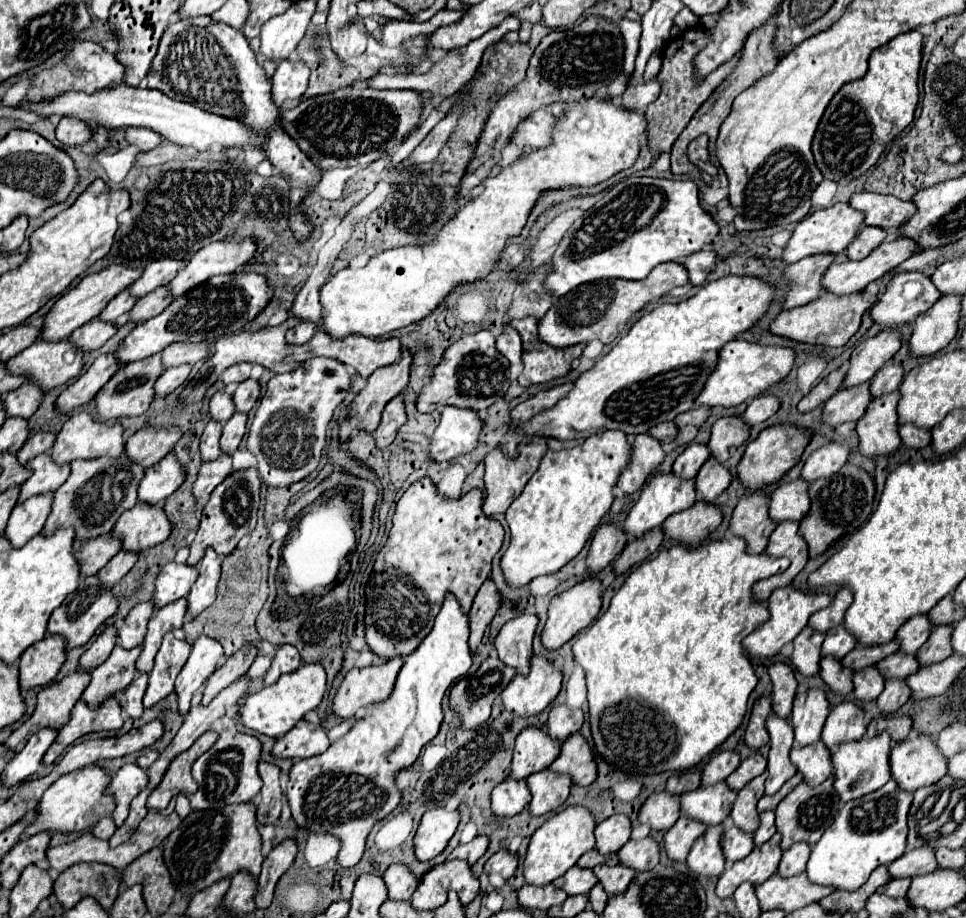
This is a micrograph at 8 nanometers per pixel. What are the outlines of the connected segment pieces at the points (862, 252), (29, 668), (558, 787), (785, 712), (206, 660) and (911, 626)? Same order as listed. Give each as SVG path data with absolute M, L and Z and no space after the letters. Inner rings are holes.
M866 226L858 232L858 236L848 244L846 248L846 256L850 260L860 260L866 258L866 254L870 254L876 246L882 244L882 240L886 238L884 230L876 230L874 226Z
M58 634L44 638L44 642L36 642L36 646L30 646L18 660L22 690L50 684L64 662L66 640Z
M550 768L528 776L526 782L532 792L532 802L528 804L532 816L542 816L546 812L558 810L566 802L572 786L572 778L568 774L556 774Z
M774 662L774 664L770 664L768 672L770 672L770 678L774 682L772 710L774 710L776 716L786 718L786 716L790 716L794 694L796 694L796 688L798 688L798 682L794 678L794 670L792 670L790 664Z
M200 636L192 648L188 662L176 678L176 694L178 694L178 712L186 714L190 710L190 700L194 692L208 680L208 676L216 670L216 662L222 658L222 646L208 638Z
M916 614L898 630L896 640L900 640L900 650L904 650L906 654L916 654L930 634L932 634L930 618L926 614Z

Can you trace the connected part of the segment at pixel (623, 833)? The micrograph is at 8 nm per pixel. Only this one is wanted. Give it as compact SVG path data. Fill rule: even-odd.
M616 814L606 818L596 826L596 850L602 854L618 852L630 840L632 824L626 814Z

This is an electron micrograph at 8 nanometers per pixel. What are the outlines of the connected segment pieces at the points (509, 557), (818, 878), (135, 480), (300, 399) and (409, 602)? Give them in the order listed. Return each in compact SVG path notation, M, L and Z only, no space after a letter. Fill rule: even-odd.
M606 430L586 438L582 446L544 454L522 494L506 510L512 540L500 568L510 588L522 588L536 576L558 572L580 554L614 502L612 490L620 470L628 464L628 444L624 432Z
M890 780L872 794L844 802L832 826L828 826L822 838L812 846L812 854L806 866L810 882L834 886L838 890L858 890L876 866L890 864L892 860L900 858L906 848L906 818L910 804L912 794L902 790L896 780Z
M92 458L72 462L70 478L54 492L52 512L46 520L44 534L50 534L62 526L72 526L76 538L96 538L114 528L120 514L138 502L138 484L144 478L146 468L126 458Z
M313 357L290 374L274 376L268 382L248 434L248 450L256 454L260 478L268 486L290 486L318 466L328 422L346 396L348 386L346 366L326 357Z
M422 478L396 502L392 530L366 584L366 642L376 656L390 660L412 654L430 634L446 594L454 594L464 612L470 610L478 588L490 578L492 558L504 540L504 528L482 512L482 500L478 490L458 500L440 498L436 486Z

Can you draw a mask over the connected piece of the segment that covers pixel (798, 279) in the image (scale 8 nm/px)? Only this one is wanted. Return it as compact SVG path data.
M820 254L820 256L812 256L812 258L804 258L800 262L788 264L784 268L784 276L788 282L788 292L784 296L784 310L796 308L796 306L804 306L812 300L816 300L824 290L822 290L822 274L824 270L838 260L838 256L828 256L828 254Z

